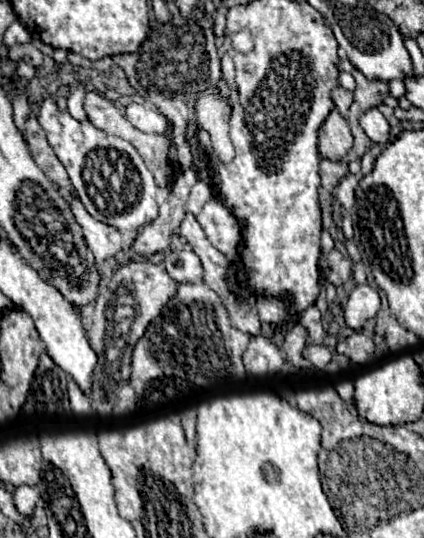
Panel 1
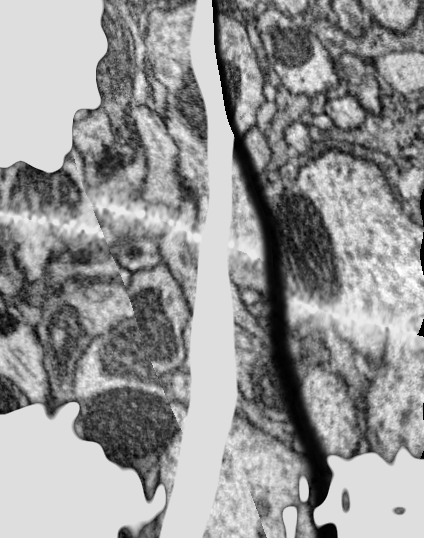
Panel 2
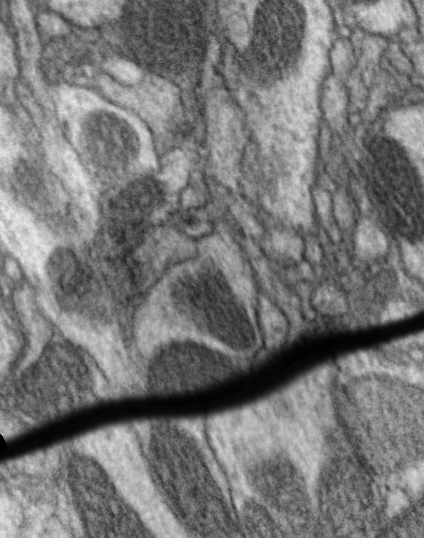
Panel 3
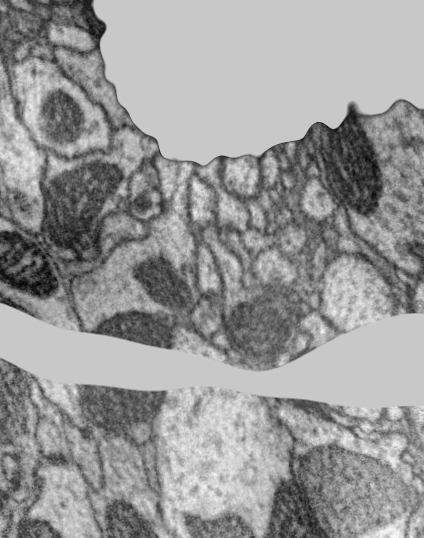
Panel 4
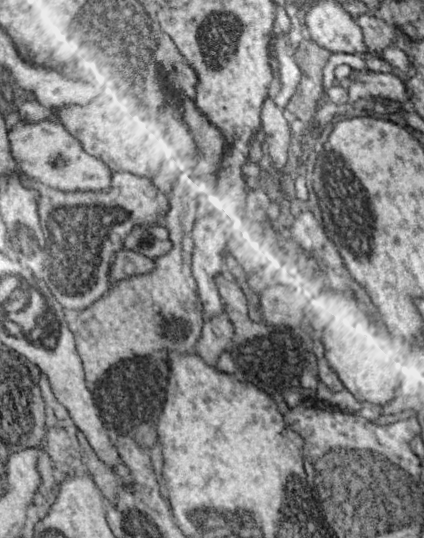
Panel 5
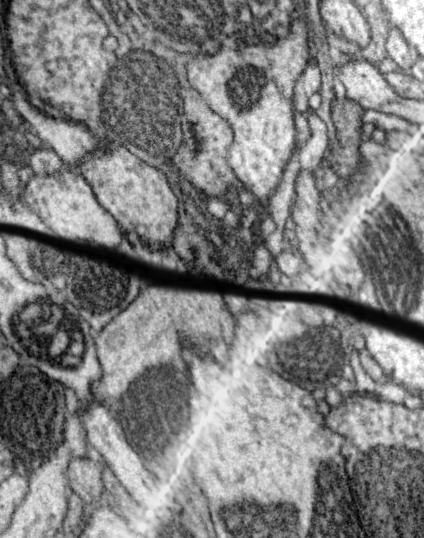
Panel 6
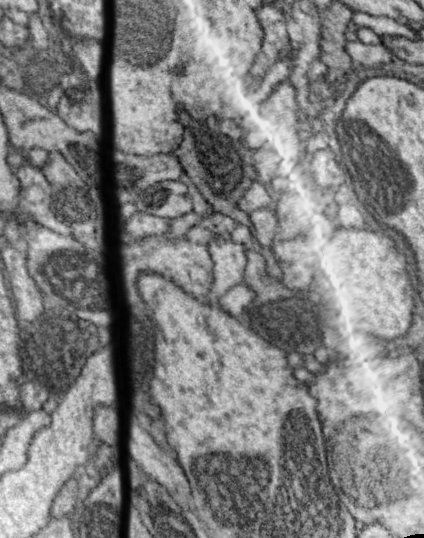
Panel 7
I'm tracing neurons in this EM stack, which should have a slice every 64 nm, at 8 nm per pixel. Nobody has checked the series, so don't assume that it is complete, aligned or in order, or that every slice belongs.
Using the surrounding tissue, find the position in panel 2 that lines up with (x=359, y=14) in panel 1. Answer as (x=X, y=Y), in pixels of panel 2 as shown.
(x=281, y=27)

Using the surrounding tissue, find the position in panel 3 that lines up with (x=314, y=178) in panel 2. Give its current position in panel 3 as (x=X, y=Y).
(x=396, y=119)

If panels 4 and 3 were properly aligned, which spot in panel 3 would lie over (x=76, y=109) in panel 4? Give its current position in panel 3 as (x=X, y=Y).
(x=124, y=131)

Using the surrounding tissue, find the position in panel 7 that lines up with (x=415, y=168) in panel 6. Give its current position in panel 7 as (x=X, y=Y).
(x=392, y=89)

